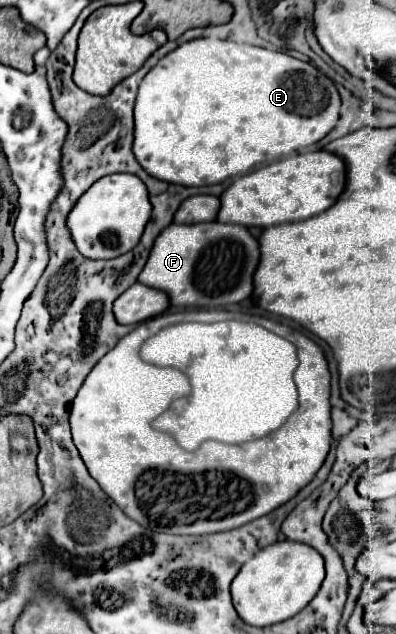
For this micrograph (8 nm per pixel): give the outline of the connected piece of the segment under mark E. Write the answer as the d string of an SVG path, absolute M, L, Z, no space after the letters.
M197 38L163 56L141 80L133 112L133 154L141 168L157 180L181 186L211 186L319 142L337 124L339 106L335 84L307 62L251 44Z

